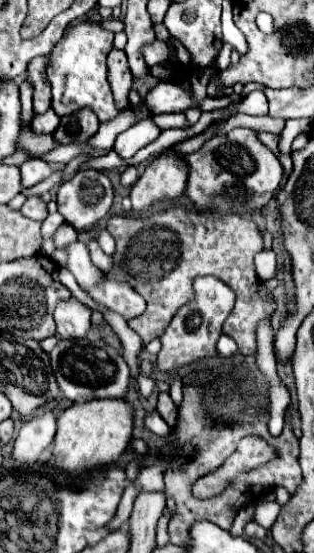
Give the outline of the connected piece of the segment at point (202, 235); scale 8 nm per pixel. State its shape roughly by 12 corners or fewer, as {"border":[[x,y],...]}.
{"border":[[113,215],[107,279],[147,301],[129,321],[143,345],[215,275],[237,295],[223,333],[243,355],[275,313],[239,215]]}

